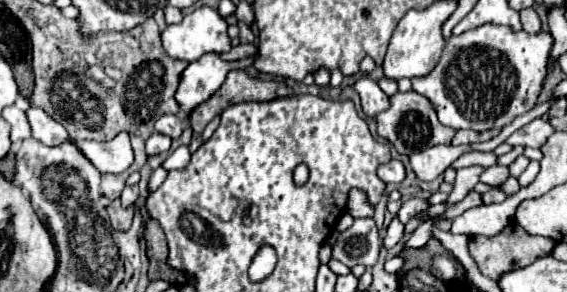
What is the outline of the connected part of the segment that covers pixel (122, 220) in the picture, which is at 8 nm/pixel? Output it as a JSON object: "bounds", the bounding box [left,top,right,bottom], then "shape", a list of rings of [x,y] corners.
{"bounds":[106,199,134,231],"shape":[[[114,199],[114,201],[106,207],[106,211],[108,211],[108,215],[110,215],[110,223],[112,223],[114,229],[118,229],[118,231],[130,229],[132,217],[134,217],[134,207],[132,207],[132,205],[124,209],[124,207],[120,205],[120,199]]]}

